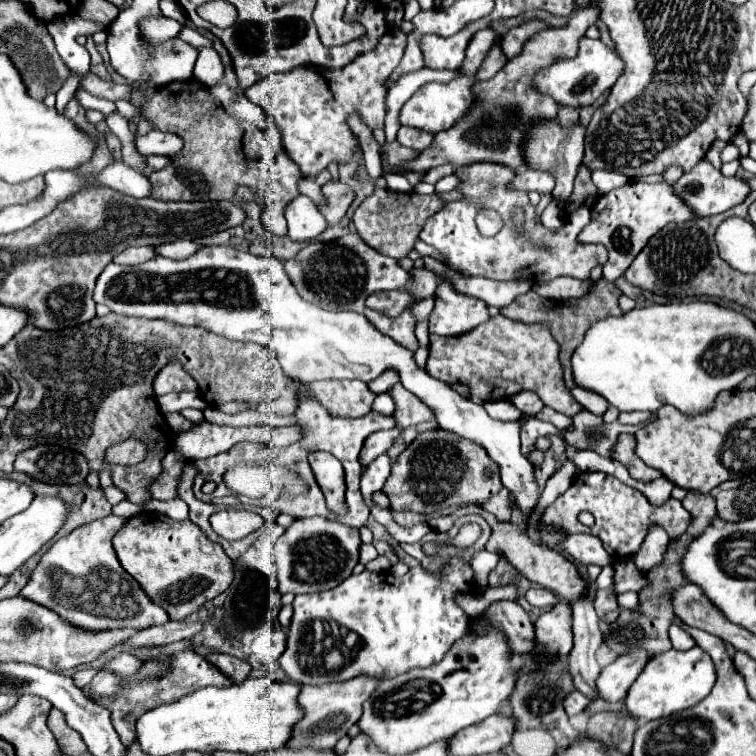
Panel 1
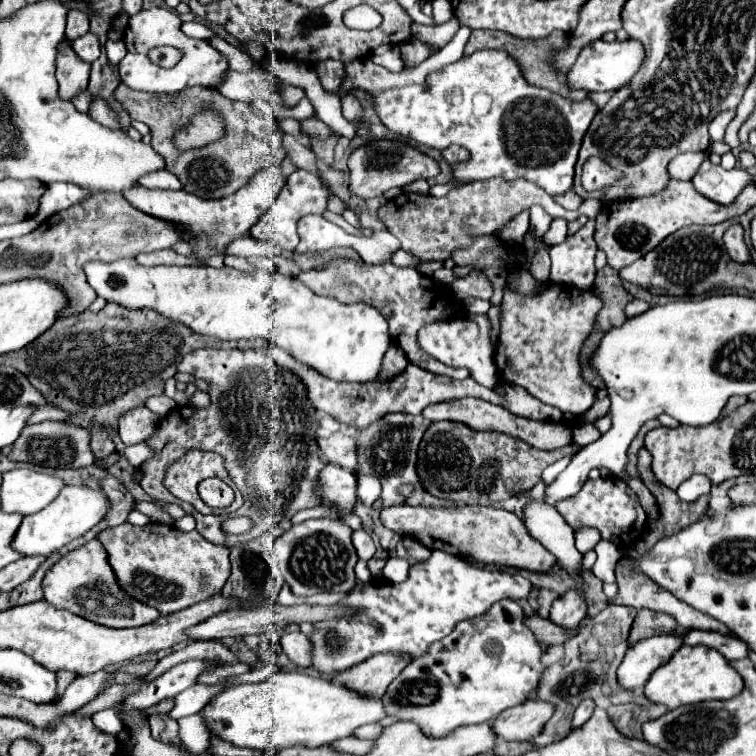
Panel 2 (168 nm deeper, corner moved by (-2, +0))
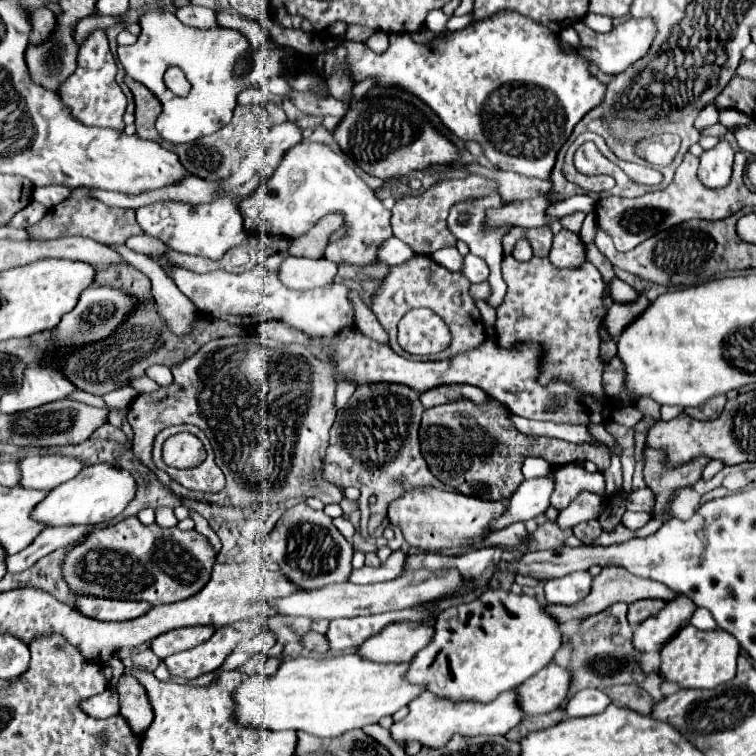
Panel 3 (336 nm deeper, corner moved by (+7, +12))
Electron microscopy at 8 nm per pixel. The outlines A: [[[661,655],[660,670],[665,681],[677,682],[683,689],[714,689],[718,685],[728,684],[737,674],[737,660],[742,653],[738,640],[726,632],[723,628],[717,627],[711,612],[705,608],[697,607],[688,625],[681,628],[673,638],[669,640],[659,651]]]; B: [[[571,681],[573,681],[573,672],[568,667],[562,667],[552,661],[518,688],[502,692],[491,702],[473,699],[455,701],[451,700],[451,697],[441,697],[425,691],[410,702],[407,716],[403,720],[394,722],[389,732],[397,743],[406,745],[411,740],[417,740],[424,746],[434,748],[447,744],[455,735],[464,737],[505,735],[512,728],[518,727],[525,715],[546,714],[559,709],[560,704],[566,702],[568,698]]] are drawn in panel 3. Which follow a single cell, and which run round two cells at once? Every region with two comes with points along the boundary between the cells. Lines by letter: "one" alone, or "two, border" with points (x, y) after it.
A: two, border (689, 623), (702, 630), (717, 627)
B: two, border (516, 689), (518, 702), (525, 714)

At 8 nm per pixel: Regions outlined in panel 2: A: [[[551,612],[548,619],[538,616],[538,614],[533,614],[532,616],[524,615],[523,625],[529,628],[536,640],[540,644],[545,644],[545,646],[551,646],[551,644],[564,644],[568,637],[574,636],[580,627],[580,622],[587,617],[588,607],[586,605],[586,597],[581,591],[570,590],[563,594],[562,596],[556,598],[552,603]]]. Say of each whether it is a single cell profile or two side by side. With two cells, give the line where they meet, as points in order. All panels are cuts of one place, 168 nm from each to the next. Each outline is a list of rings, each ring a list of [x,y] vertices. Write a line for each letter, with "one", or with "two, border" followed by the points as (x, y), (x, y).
A: two, border (548, 618), (552, 623), (565, 629), (577, 629)

